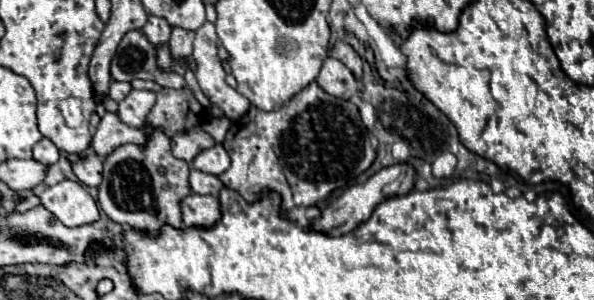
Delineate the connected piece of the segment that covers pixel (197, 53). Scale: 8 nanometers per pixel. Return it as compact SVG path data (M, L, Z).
M205 22L193 42L192 56L197 65L195 76L209 102L223 110L231 120L239 120L249 110L247 98L243 98L235 88L225 82L225 70L217 58L217 34L211 22Z

